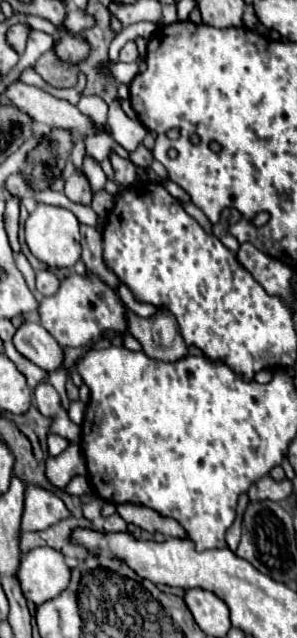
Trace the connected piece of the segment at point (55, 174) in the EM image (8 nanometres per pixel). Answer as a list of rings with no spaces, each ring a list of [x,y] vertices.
[[[53,129],[53,133],[43,135],[37,147],[27,153],[27,165],[21,173],[33,191],[49,189],[55,179],[67,175],[73,141],[75,135],[71,131]]]

